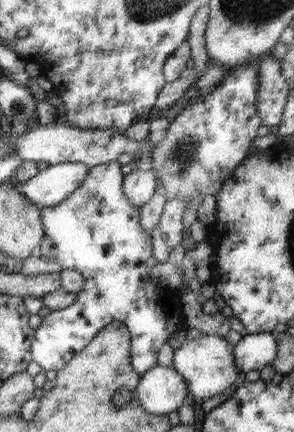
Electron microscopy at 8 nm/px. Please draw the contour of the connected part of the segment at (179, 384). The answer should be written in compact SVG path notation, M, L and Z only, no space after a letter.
M156 364L141 373L137 394L146 412L168 415L182 406L186 398L186 380L177 369Z

